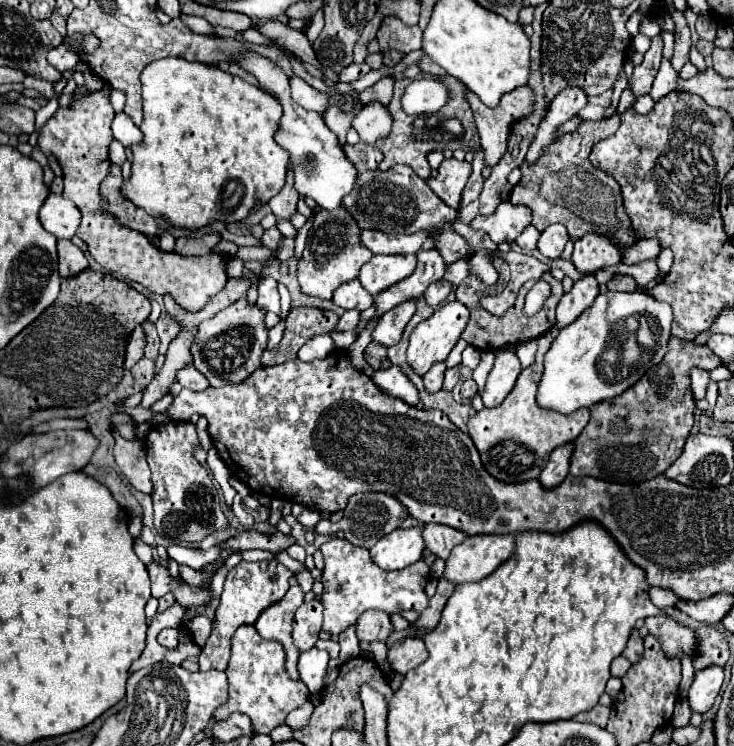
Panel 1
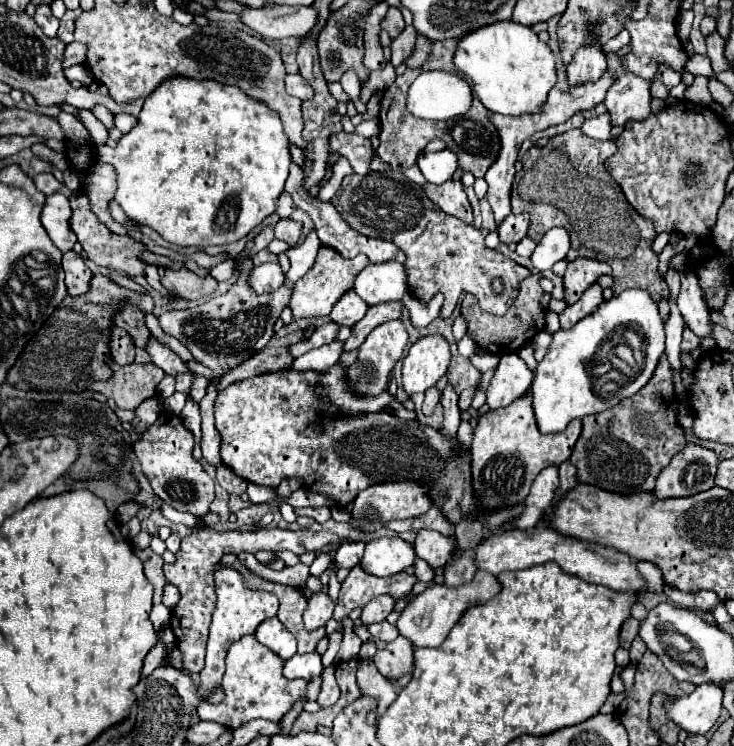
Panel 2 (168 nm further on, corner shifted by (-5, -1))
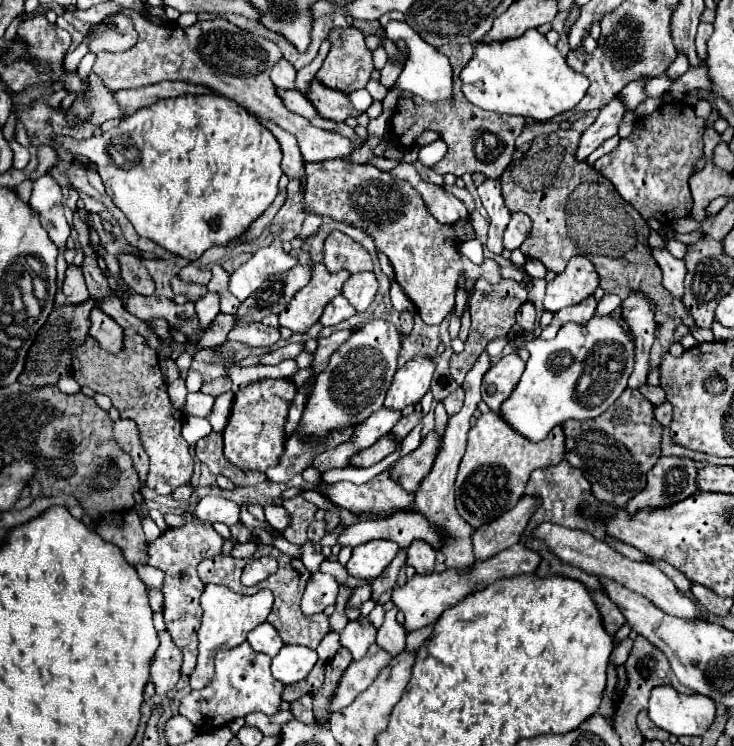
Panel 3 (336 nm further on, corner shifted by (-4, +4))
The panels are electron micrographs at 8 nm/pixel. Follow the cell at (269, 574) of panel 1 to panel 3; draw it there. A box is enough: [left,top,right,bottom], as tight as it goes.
[190,585,274,689]

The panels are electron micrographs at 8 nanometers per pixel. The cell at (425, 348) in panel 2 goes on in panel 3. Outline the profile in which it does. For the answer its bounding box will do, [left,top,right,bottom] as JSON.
[386,355,436,409]

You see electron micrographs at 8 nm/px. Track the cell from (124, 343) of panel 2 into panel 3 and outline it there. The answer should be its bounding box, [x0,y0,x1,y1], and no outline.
[90,307,124,353]

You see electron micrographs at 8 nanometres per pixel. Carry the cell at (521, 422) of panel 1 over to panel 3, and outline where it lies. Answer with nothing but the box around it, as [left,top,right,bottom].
[456,411,564,529]

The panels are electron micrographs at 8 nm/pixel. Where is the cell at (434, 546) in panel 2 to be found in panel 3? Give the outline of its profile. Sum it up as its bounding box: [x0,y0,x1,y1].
[408,541,436,575]

